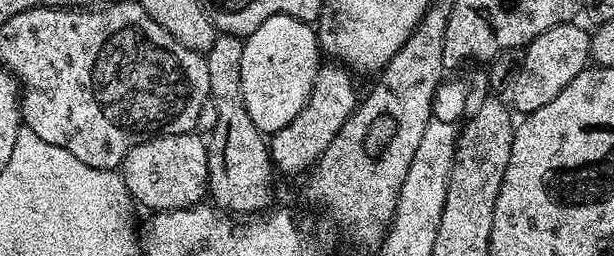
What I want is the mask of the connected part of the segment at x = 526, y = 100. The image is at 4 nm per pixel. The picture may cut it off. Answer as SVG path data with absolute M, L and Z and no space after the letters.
M570 22L551 26L551 30L539 34L539 38L535 38L524 49L525 57L511 89L513 95L511 108L514 113L528 114L539 110L539 106L547 106L547 102L552 102L564 90L567 82L571 82L571 78L575 78L575 74L582 72L590 63L591 36L579 25L580 23Z

